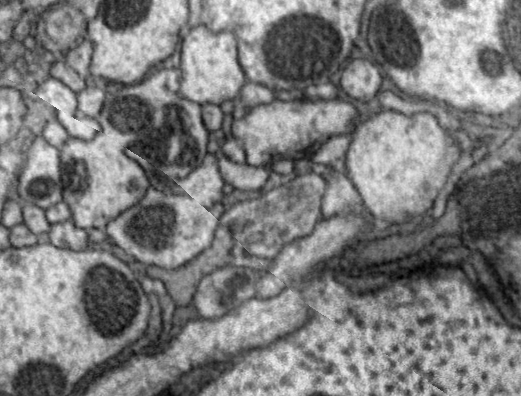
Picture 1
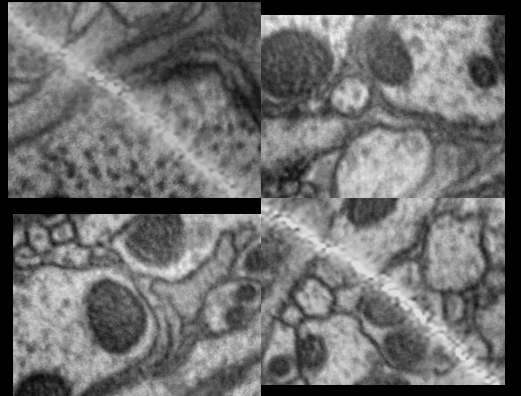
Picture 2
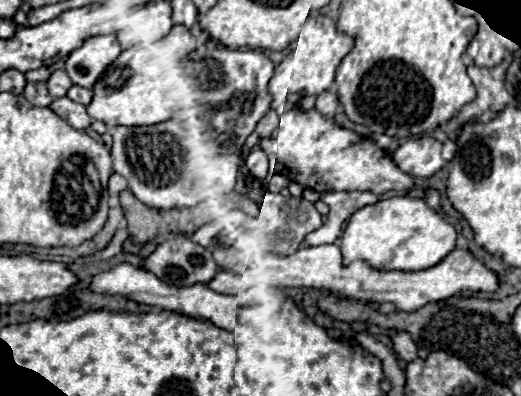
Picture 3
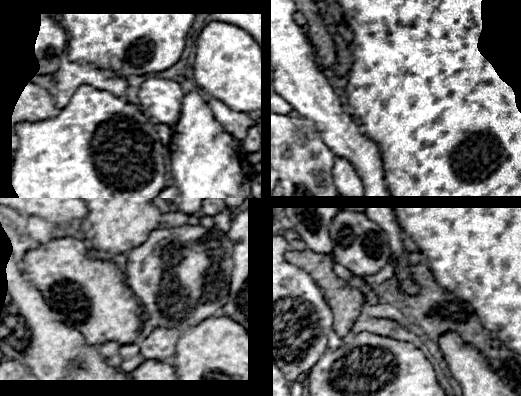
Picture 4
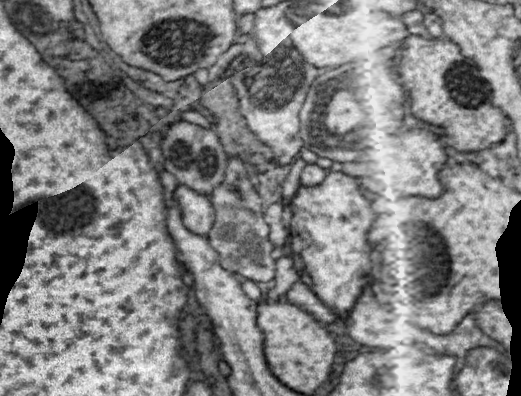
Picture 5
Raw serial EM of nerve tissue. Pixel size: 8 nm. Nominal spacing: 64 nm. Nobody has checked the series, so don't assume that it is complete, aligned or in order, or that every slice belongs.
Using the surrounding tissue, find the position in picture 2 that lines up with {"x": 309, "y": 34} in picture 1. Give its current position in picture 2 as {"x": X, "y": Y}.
{"x": 299, "y": 53}

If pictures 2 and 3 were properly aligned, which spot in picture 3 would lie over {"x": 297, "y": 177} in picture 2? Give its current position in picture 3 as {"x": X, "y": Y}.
{"x": 320, "y": 192}

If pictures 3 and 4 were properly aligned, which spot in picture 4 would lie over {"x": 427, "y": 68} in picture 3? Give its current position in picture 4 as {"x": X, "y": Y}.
{"x": 85, "y": 141}

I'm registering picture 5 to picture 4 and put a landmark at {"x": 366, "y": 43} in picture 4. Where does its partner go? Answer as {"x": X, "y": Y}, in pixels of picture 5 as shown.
{"x": 160, "y": 337}

